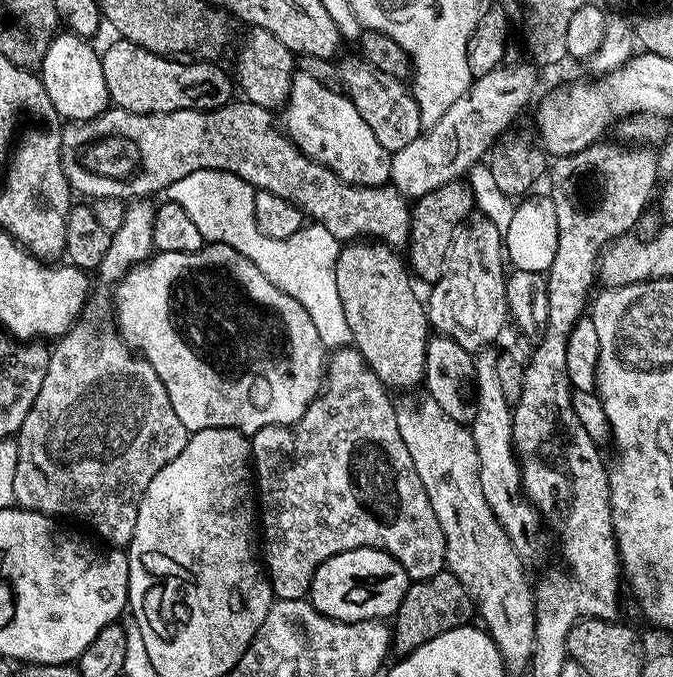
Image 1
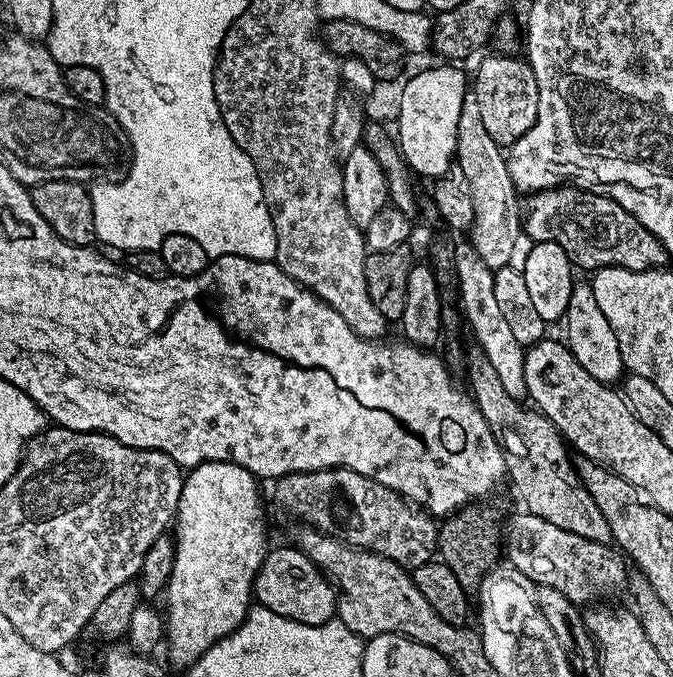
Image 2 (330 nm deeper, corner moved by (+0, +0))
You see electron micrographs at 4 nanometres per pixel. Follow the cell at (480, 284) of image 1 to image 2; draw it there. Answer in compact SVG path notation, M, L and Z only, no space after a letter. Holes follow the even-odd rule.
M471 94L464 97L462 114L458 114L454 160L462 174L466 174L470 199L474 202L474 218L470 229L472 249L493 270L509 267L514 242L522 238L522 200L515 182L510 178L505 149L496 144L494 138L490 138L482 123L478 102Z

